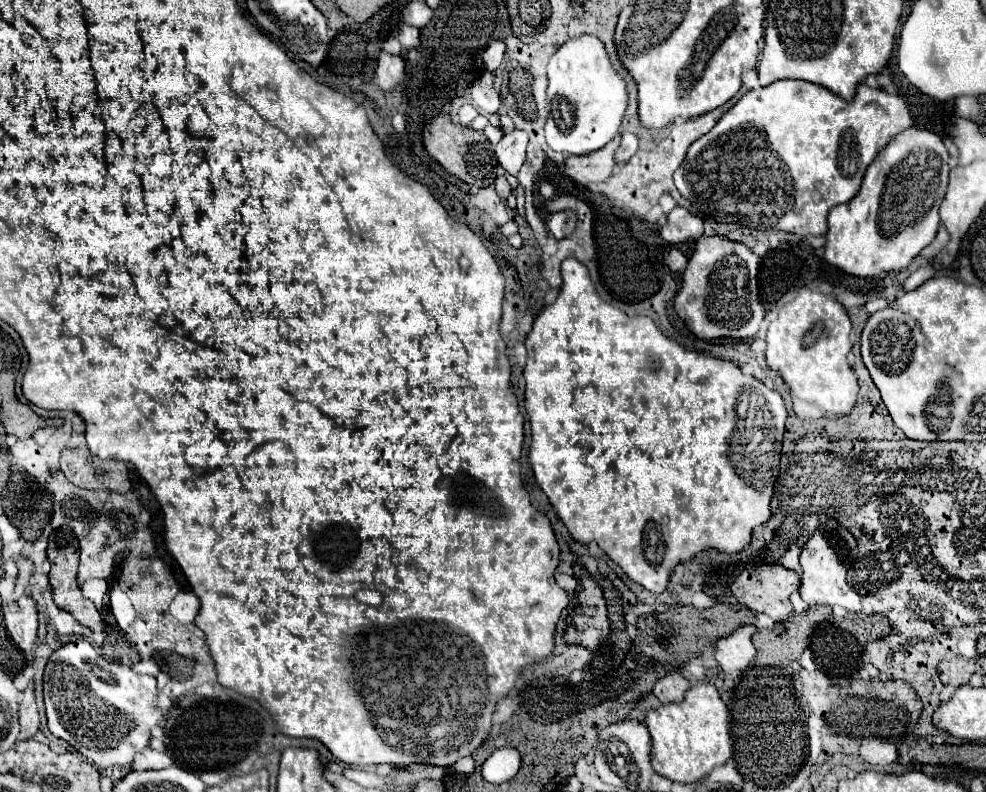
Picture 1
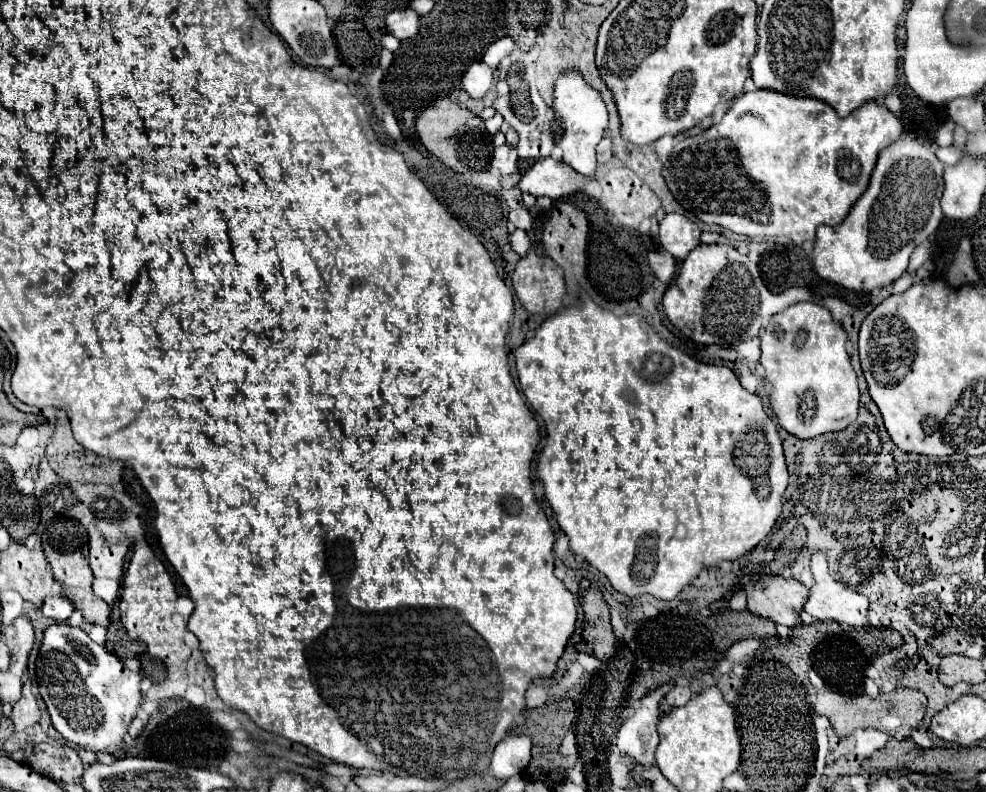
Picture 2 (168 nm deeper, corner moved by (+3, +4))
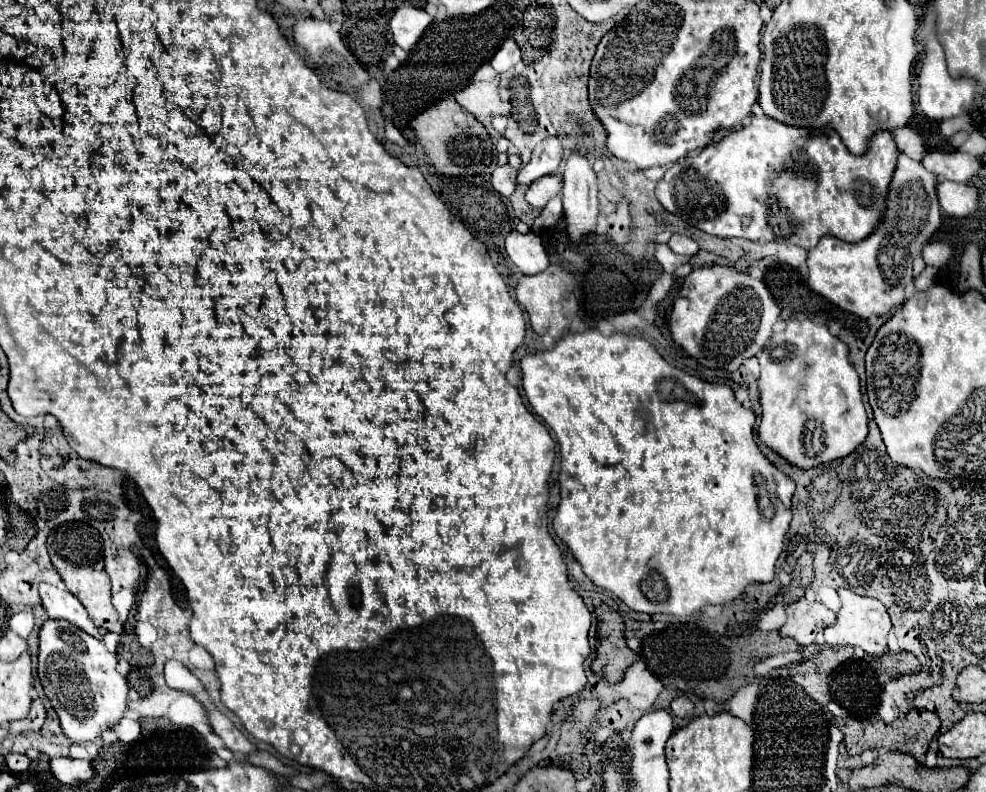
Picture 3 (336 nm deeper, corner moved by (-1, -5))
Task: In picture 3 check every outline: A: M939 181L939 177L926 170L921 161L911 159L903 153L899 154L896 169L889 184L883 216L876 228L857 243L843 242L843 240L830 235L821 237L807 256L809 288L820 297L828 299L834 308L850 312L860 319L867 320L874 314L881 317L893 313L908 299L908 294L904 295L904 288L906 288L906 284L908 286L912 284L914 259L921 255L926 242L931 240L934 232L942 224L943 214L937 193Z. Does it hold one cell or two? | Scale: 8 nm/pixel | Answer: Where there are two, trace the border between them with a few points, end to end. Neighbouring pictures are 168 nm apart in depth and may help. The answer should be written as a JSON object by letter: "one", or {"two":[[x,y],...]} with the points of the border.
{"A":"one"}

